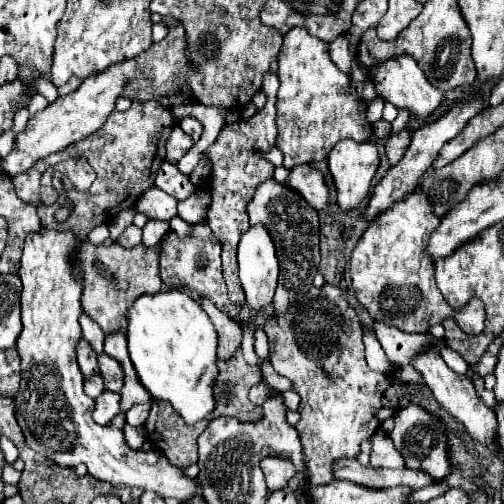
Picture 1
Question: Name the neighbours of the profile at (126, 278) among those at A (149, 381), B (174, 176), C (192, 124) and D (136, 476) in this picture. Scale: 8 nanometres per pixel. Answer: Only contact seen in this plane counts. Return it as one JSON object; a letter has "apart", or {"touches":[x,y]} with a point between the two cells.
{"A":{"touches":[133,302]},"B":"apart","C":"apart","D":{"touches":[81,294]}}

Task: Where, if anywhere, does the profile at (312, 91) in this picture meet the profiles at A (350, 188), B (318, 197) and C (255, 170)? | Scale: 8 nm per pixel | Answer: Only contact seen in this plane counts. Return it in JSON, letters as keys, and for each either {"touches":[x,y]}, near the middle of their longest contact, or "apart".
{"A":{"touches":[346,139]},"B":{"touches":[299,164]},"C":{"touches":[276,109]}}

